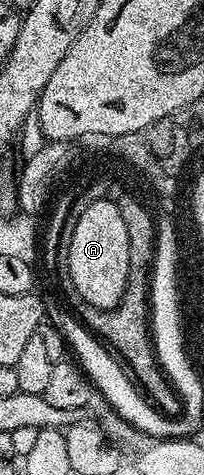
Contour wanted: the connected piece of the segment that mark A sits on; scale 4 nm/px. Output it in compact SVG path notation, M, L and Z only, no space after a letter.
M103 198L97 199L93 204L88 205L82 217L76 222L70 239L70 273L71 281L79 291L79 297L83 297L87 305L104 311L110 311L119 305L129 280L129 238L127 225L123 222L123 213L116 202L109 205Z

